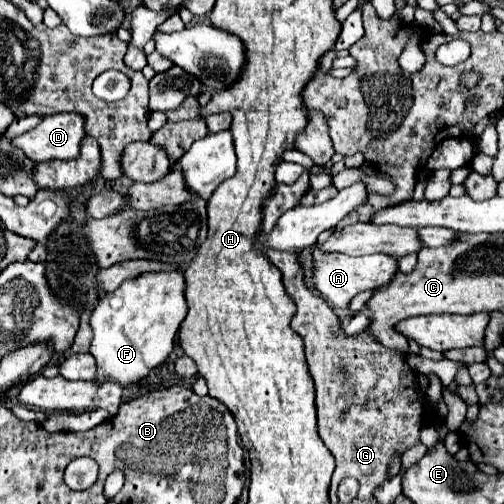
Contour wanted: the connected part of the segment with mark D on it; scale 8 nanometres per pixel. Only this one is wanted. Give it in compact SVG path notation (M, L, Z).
M57 113L43 117L43 121L27 133L13 139L13 147L21 149L31 161L75 159L79 155L81 139L85 137L83 119L77 113Z

